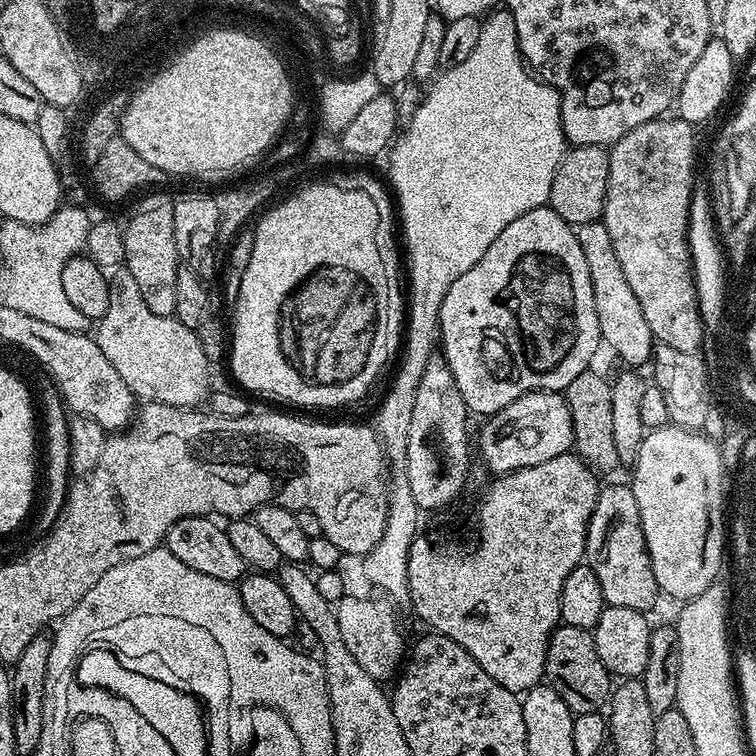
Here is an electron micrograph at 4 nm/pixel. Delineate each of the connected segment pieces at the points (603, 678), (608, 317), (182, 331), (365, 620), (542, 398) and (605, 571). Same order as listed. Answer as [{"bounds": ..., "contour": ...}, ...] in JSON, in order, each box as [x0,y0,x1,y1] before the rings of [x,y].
[{"bounds":[544,624,614,716],"contour":[[[560,624],[553,630],[546,650],[544,674],[547,683],[560,695],[562,702],[566,702],[568,709],[578,716],[601,711],[607,705],[614,687],[608,667],[602,658],[598,658],[595,635],[589,629],[578,626]]]},{"bounds":[576,222,654,365],"contour":[[[602,222],[581,224],[576,228],[576,237],[578,246],[582,246],[582,254],[586,254],[586,270],[590,270],[590,286],[594,290],[594,306],[598,310],[601,341],[605,345],[609,344],[628,363],[625,365],[647,365],[652,359],[654,337],[630,282],[626,282],[626,274],[618,262],[618,253],[614,251],[610,230],[606,230]]]},{"bounds":[94,278,210,410],"contour":[[[131,278],[115,281],[114,291],[110,298],[110,310],[95,325],[94,339],[97,346],[106,354],[110,362],[118,372],[119,377],[136,398],[153,404],[169,404],[175,408],[185,410],[195,409],[209,399],[210,387],[208,388],[208,368],[210,361],[202,352],[202,342],[197,338],[195,331],[176,319],[175,315],[159,316],[146,306],[142,299],[142,290],[138,290],[138,282]]]},{"bounds":[336,594,406,682],"contour":[[[346,594],[336,606],[336,617],[342,640],[350,654],[357,659],[358,664],[375,680],[386,682],[392,674],[401,667],[406,652],[402,628],[396,611],[395,603],[387,597],[380,596],[378,600],[362,600],[358,596]]]},{"bounds":[480,392,574,474],"contour":[[[527,392],[510,406],[506,406],[495,416],[483,421],[484,429],[480,432],[480,456],[484,459],[484,464],[492,474],[507,474],[516,472],[520,468],[538,466],[541,462],[550,462],[550,458],[569,455],[573,451],[574,445],[574,422],[570,416],[570,406],[559,392]]]},{"bounds":[584,483,661,613],"contour":[[[605,483],[601,487],[598,502],[594,502],[594,514],[590,514],[584,555],[594,574],[598,574],[607,607],[622,606],[626,610],[647,613],[648,608],[655,606],[656,599],[661,599],[638,514],[638,502],[627,483]]]}]

